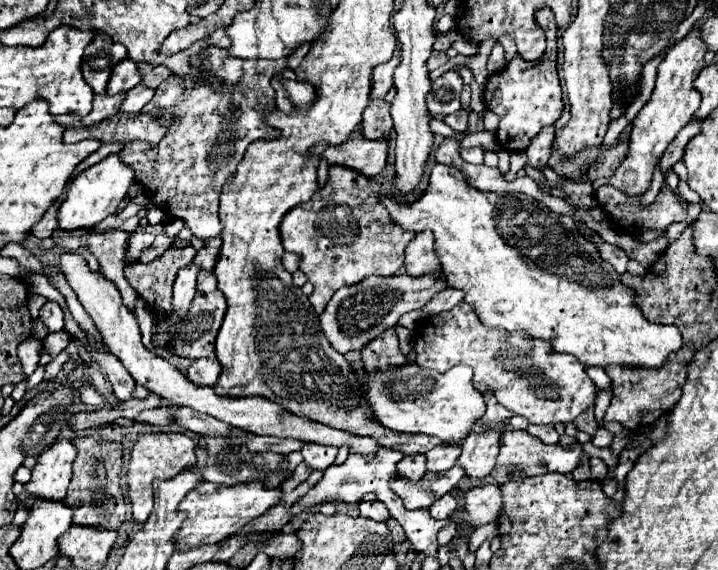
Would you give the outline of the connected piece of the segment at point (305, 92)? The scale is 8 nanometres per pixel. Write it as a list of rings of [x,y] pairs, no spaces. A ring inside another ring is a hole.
[[[281,80],[287,88],[287,94],[295,108],[307,108],[307,104],[315,98],[315,90],[311,90],[311,84],[301,84],[299,80]]]

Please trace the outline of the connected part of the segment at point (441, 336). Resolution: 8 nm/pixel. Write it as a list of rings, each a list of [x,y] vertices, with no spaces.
[[[463,302],[449,312],[439,316],[427,316],[413,332],[415,336],[415,352],[417,364],[421,368],[431,368],[437,372],[447,372],[455,364],[467,364],[473,368],[473,386],[479,392],[491,390],[497,396],[497,402],[517,416],[527,418],[531,424],[557,424],[557,422],[573,422],[581,412],[585,412],[595,402],[595,384],[585,374],[585,366],[575,360],[571,354],[559,354],[551,348],[551,342],[531,338],[523,332],[505,332],[503,328],[487,328],[477,318],[471,304]]]

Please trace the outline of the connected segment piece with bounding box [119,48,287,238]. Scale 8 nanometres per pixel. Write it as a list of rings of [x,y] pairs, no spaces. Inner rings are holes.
[[[209,48],[209,72],[203,72],[199,76],[199,82],[207,85],[197,85],[182,94],[177,100],[177,90],[185,84],[177,84],[177,76],[169,76],[161,86],[155,90],[155,96],[151,102],[143,106],[141,112],[153,112],[159,110],[157,116],[161,116],[167,122],[172,122],[167,134],[157,146],[151,144],[127,144],[119,152],[121,160],[129,164],[135,170],[135,180],[139,180],[153,200],[155,206],[165,210],[169,218],[179,218],[185,222],[185,226],[193,232],[197,238],[215,238],[221,236],[223,226],[219,220],[219,194],[221,188],[233,180],[237,172],[237,164],[243,160],[245,150],[255,140],[273,140],[277,136],[275,128],[269,128],[265,124],[265,112],[273,112],[276,109],[275,90],[271,88],[271,78],[275,72],[281,72],[287,68],[287,60],[241,60],[227,54],[227,50],[221,48]],[[221,84],[227,88],[227,92],[214,92],[210,86]]]

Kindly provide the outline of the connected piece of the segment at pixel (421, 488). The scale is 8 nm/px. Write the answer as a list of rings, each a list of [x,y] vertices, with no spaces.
[[[455,466],[453,470],[441,474],[427,472],[423,480],[419,480],[419,484],[407,484],[407,480],[397,476],[395,480],[391,480],[391,488],[395,494],[401,496],[407,510],[421,510],[429,508],[435,500],[451,492],[461,478],[463,478],[463,468]]]

